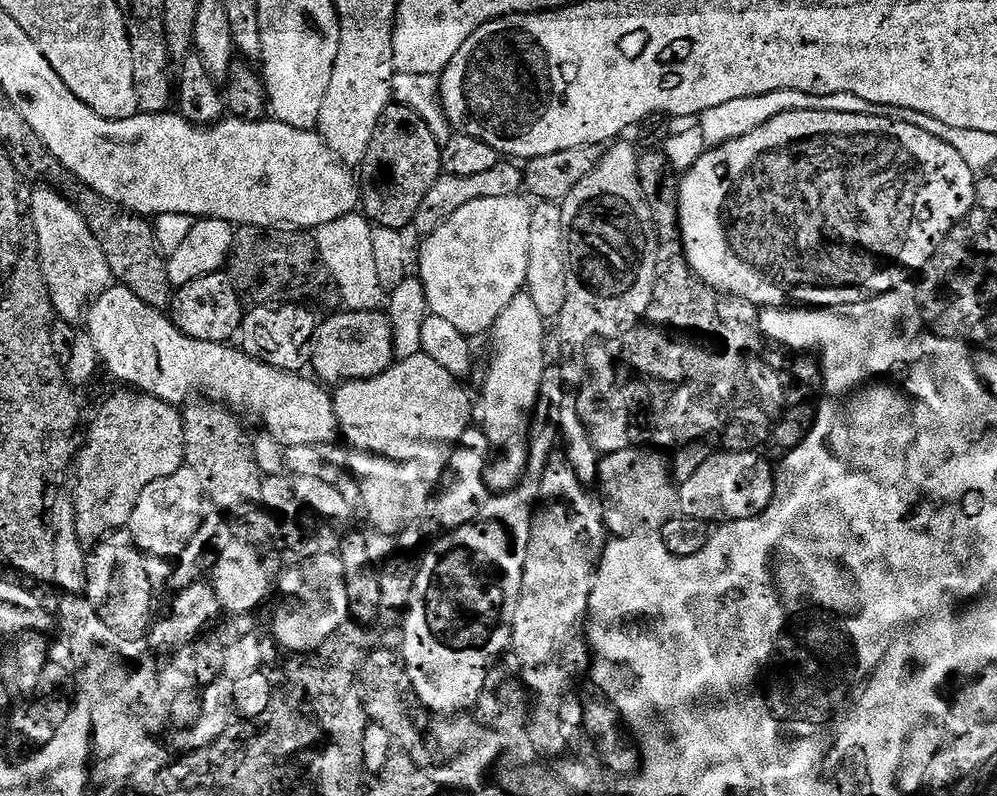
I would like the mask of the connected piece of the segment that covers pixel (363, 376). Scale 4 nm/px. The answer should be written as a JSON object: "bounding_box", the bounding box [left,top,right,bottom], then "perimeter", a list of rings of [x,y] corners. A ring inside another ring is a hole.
{"bounding_box":[310,310,396,386],"perimeter":[[[340,310],[329,316],[332,317],[325,324],[323,321],[317,327],[316,335],[310,345],[310,368],[312,364],[313,370],[316,371],[314,376],[317,381],[328,386],[339,386],[350,380],[369,380],[375,376],[381,376],[386,369],[392,367],[396,360],[394,338],[388,317],[383,311],[349,312]]]}

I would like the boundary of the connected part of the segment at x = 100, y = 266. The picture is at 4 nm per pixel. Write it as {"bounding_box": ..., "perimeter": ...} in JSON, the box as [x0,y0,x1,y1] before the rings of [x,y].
{"bounding_box":[32,186,113,322],"perimeter":[[[52,186],[33,188],[36,188],[32,192],[32,228],[36,231],[34,248],[40,257],[44,281],[50,290],[52,310],[59,319],[76,322],[79,316],[81,319],[87,313],[89,304],[113,283],[112,271],[106,262],[106,254],[102,254],[102,246],[98,246],[94,234],[90,234],[90,226],[86,226],[82,214],[78,214],[63,192]]]}

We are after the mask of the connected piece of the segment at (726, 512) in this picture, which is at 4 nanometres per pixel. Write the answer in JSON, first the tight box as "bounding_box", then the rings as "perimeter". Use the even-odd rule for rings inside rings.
{"bounding_box":[679,451,776,526],"perimeter":[[[713,451],[712,456],[698,466],[698,471],[679,485],[679,515],[706,520],[716,526],[762,515],[772,501],[776,473],[774,464],[760,455],[764,454],[759,451]]]}

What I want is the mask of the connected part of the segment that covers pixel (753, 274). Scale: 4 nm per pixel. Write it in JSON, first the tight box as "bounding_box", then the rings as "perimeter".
{"bounding_box":[678,108,977,310],"perimeter":[[[798,108],[794,112],[778,114],[778,118],[770,118],[770,122],[762,122],[758,130],[742,134],[742,138],[709,147],[692,168],[683,173],[678,205],[680,247],[684,253],[684,262],[692,269],[692,273],[717,294],[744,299],[761,309],[780,310],[788,305],[840,310],[893,291],[907,268],[923,268],[948,231],[977,207],[977,179],[977,173],[966,166],[966,158],[962,158],[954,146],[942,142],[942,138],[934,138],[934,134],[926,134],[926,130],[918,130],[918,126],[881,116]]]}

